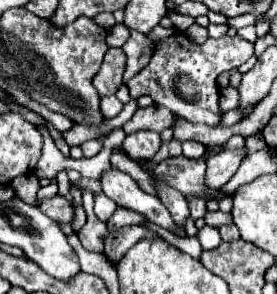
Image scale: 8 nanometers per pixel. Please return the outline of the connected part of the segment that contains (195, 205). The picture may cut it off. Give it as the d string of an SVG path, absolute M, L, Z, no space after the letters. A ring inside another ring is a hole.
M190 198L190 200L188 200L188 206L190 206L190 216L192 216L192 220L204 218L206 212L208 212L204 198Z

